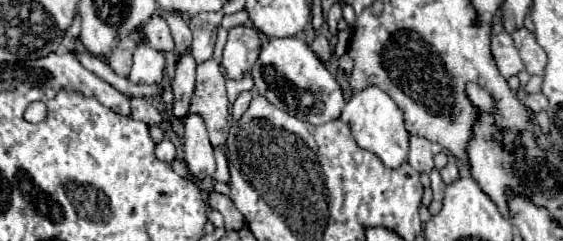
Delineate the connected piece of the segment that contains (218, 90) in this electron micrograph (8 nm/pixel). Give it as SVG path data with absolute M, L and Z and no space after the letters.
M215 59L197 65L197 89L191 99L191 113L199 113L209 131L213 147L227 143L227 133L231 127L229 101L225 91L225 77Z

